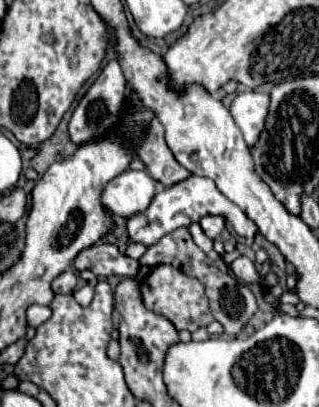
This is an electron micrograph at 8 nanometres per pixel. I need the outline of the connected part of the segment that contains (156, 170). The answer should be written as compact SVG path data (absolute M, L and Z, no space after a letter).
M158 120L150 122L150 132L138 150L138 158L146 164L148 174L164 186L174 186L190 176L190 172L176 162L172 150L168 150L168 144L164 142L164 128Z

